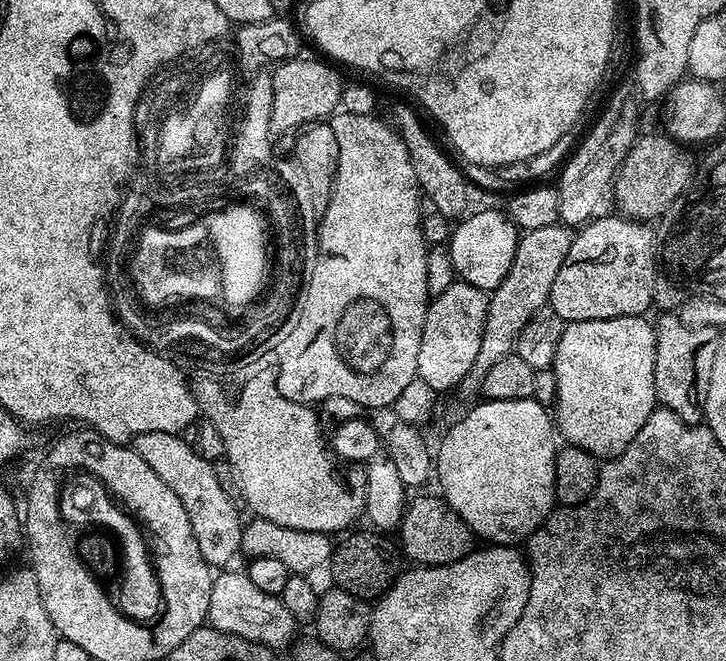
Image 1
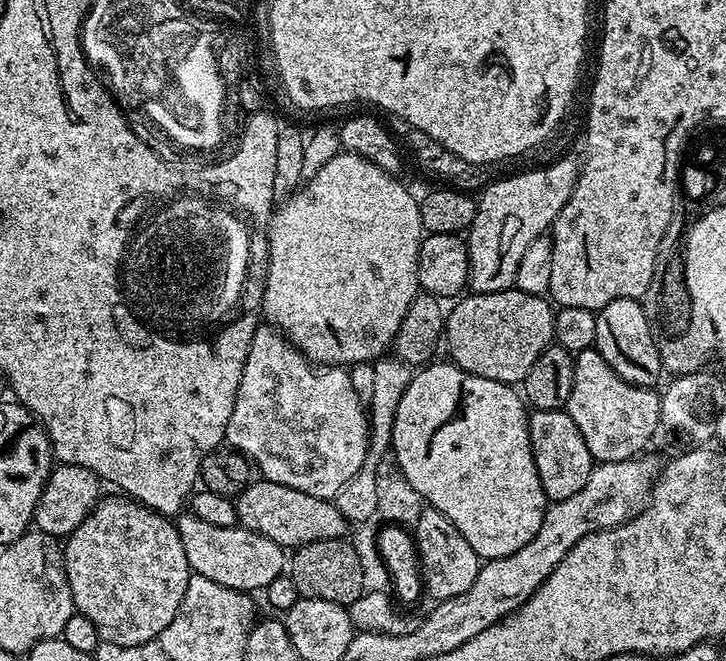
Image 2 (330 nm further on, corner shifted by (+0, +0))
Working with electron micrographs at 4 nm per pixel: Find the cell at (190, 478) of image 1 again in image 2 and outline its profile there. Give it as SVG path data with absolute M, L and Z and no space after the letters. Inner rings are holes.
M184 515L175 521L175 526L182 538L182 550L186 550L188 567L195 575L205 576L210 578L210 582L252 594L255 593L255 588L267 589L268 584L285 571L285 549L270 538L261 536L250 528L210 526L202 522L202 518Z

